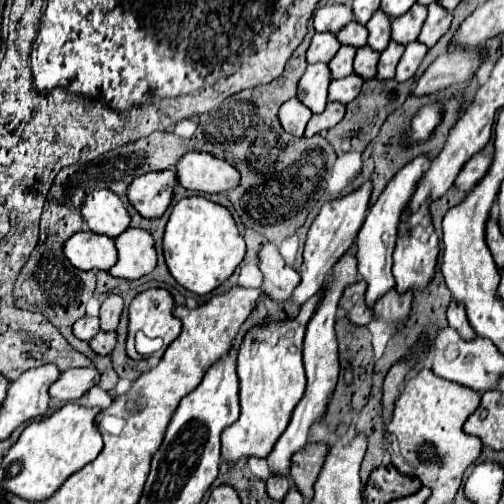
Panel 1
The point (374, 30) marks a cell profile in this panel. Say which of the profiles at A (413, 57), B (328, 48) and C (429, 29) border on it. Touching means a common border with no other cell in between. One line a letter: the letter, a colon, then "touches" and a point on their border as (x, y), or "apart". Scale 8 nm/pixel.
A: apart
B: apart
C: apart

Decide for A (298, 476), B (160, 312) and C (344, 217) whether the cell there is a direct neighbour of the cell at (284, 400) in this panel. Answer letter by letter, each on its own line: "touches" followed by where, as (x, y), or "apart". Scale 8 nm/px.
A: apart
B: apart
C: touches (303, 303)

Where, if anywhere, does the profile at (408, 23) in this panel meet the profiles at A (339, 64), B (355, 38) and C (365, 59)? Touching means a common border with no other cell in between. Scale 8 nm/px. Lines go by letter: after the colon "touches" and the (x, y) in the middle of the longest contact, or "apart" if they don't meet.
A: apart
B: apart
C: apart

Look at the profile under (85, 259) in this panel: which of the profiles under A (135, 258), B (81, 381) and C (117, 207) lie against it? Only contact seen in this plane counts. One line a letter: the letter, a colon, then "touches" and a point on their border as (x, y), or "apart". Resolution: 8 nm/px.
A: touches (115, 255)
B: apart
C: touches (100, 234)

